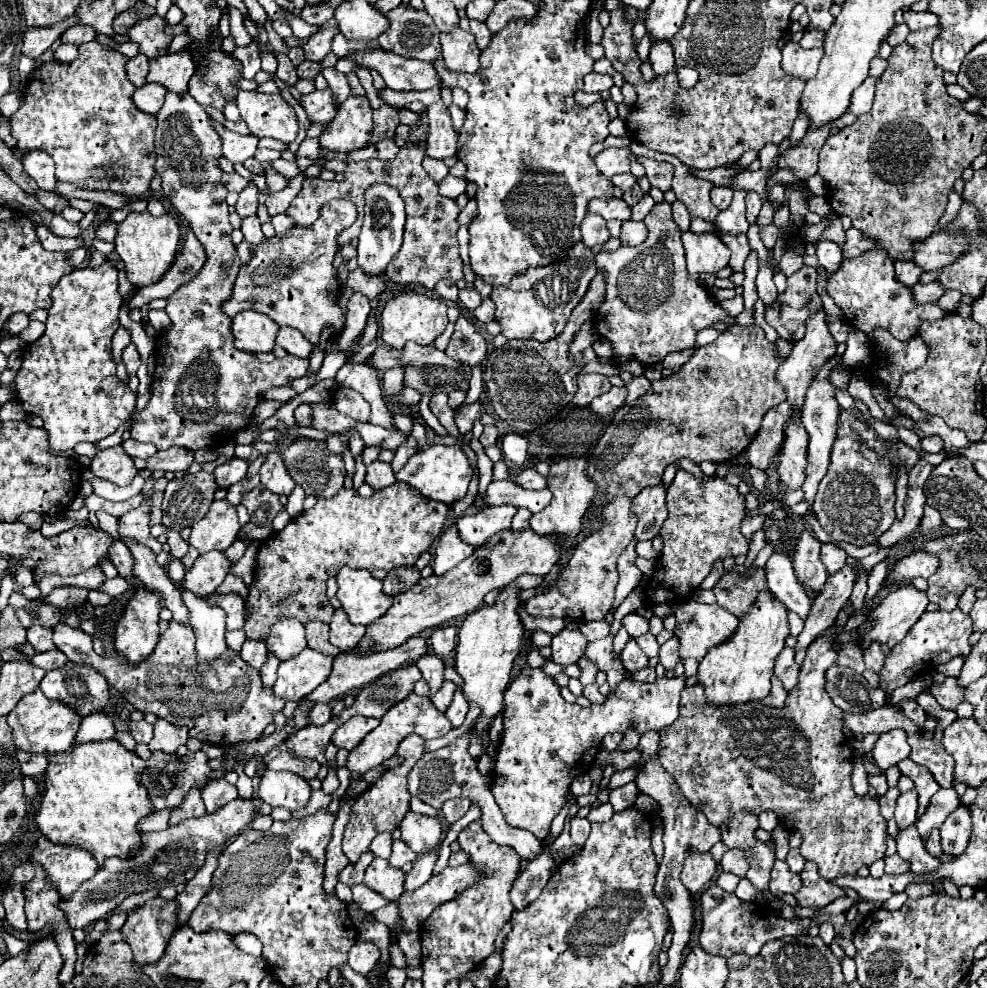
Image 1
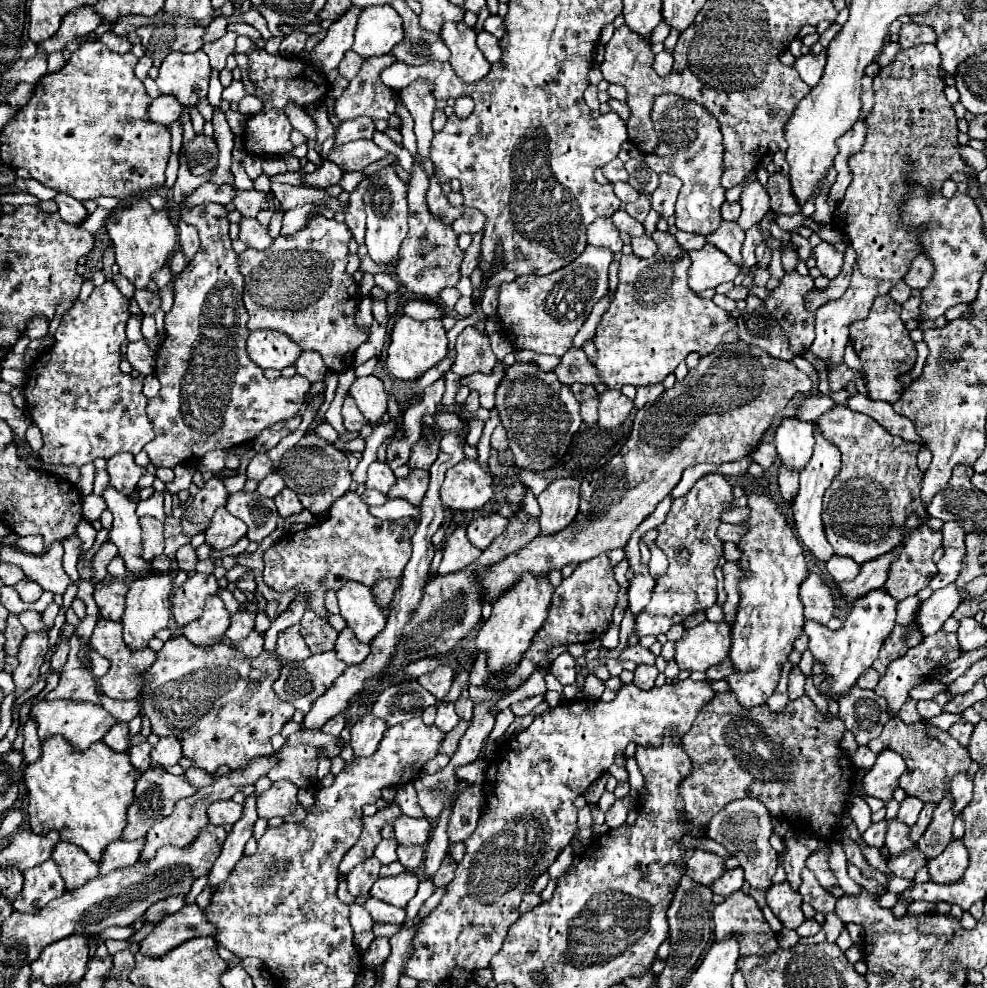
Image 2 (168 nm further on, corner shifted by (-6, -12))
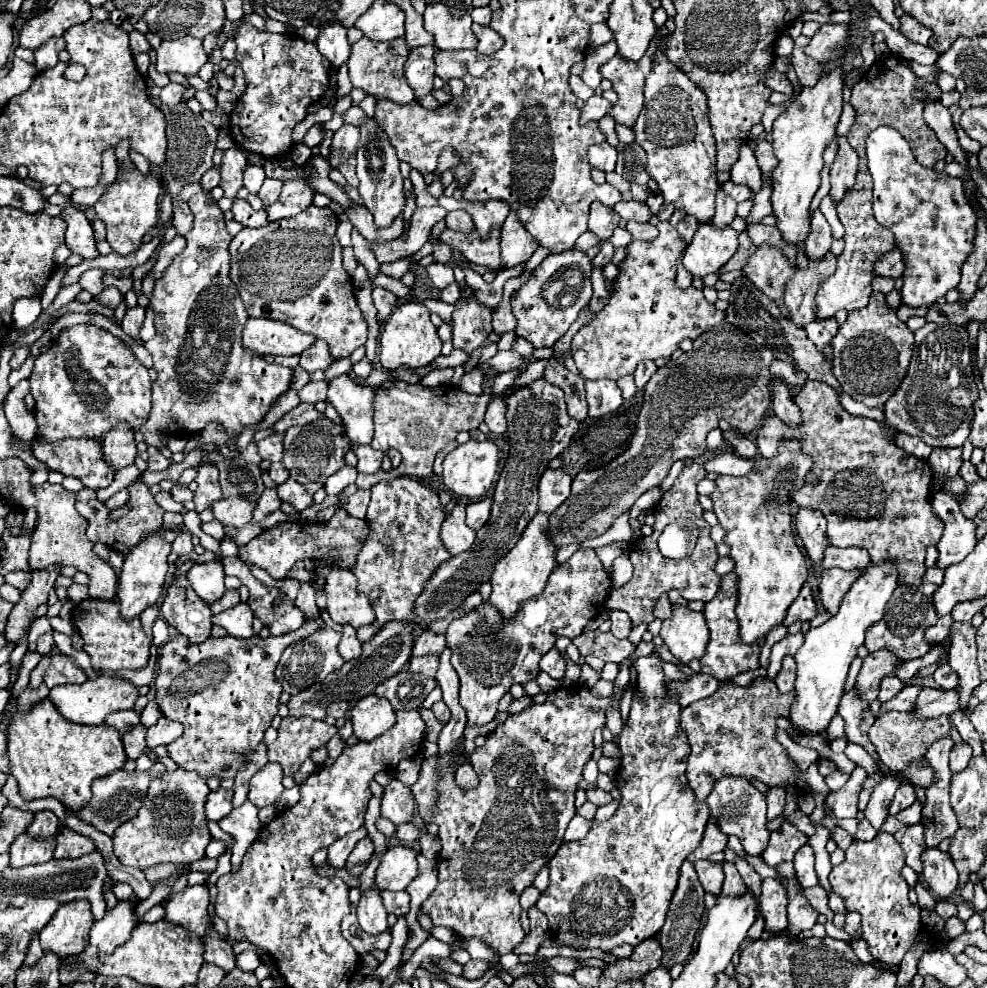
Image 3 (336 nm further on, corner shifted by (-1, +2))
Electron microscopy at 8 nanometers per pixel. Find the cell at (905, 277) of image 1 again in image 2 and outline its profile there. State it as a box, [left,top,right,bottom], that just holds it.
[888,281,912,305]

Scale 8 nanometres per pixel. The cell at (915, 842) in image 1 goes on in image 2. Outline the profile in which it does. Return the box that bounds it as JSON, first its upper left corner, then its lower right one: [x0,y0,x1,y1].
[884,819,914,853]

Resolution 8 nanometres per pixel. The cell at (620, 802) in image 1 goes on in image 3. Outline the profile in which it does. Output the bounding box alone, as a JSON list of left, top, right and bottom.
[587,789,613,805]

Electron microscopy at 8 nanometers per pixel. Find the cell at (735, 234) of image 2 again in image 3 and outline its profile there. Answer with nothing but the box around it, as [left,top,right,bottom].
[711,193,737,229]

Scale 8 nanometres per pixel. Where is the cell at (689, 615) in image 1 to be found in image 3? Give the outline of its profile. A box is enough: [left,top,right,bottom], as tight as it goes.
[661,607,709,663]

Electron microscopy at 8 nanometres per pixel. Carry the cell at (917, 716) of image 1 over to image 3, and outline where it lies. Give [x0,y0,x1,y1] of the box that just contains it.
[879,677,903,701]

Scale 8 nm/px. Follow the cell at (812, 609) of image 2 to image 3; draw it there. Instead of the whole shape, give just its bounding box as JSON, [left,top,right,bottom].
[785,583,817,625]

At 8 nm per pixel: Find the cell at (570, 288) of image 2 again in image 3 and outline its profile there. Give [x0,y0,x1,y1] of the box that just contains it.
[511,249,593,347]

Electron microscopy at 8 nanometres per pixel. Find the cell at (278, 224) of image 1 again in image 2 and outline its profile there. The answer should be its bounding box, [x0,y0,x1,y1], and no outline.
[280,207,314,235]

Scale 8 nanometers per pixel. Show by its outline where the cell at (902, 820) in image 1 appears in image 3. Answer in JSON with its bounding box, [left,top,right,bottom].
[889,785,917,815]

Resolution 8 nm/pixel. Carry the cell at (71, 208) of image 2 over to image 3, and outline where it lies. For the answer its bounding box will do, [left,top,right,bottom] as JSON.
[61,201,99,259]

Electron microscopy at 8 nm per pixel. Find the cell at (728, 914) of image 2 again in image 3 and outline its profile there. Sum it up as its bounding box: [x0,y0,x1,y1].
[721,863,747,897]

